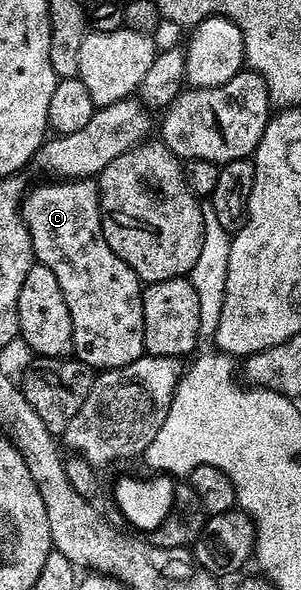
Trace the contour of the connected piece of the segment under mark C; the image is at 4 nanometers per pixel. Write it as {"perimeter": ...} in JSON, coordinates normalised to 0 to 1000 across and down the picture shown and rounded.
{"perimeter":[[[246,302],[239,305],[163,305],[153,315],[123,315],[86,327],[70,346],[70,364],[96,388],[103,414],[110,415],[110,436],[133,449],[163,451],[169,461],[183,461],[183,475],[196,475],[196,488],[209,488],[209,508],[223,508],[223,529],[236,529],[236,563],[243,564],[239,605],[289,617],[312,631],[409,624],[449,610],[462,610],[485,598],[482,551],[475,549],[475,502],[468,493],[475,480],[455,469],[449,459],[429,453],[395,432],[355,414],[336,385],[336,324],[326,310],[302,302]]]}

